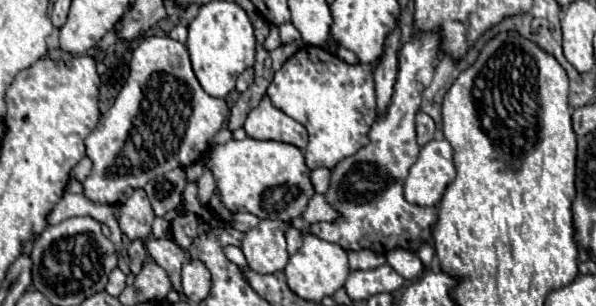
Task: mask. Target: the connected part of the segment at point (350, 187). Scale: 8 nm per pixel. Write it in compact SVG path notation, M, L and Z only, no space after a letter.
M416 31L414 37L402 45L398 55L400 67L394 85L394 97L390 101L388 113L374 121L370 129L370 143L354 153L354 157L340 161L332 169L332 181L330 189L326 191L326 199L342 213L342 217L334 223L312 225L310 229L314 235L340 245L346 251L372 249L376 253L386 253L396 247L414 251L430 239L434 221L438 219L438 207L410 205L404 199L402 185L420 153L414 117L420 111L424 89L434 77L440 43L442 35L434 31Z

